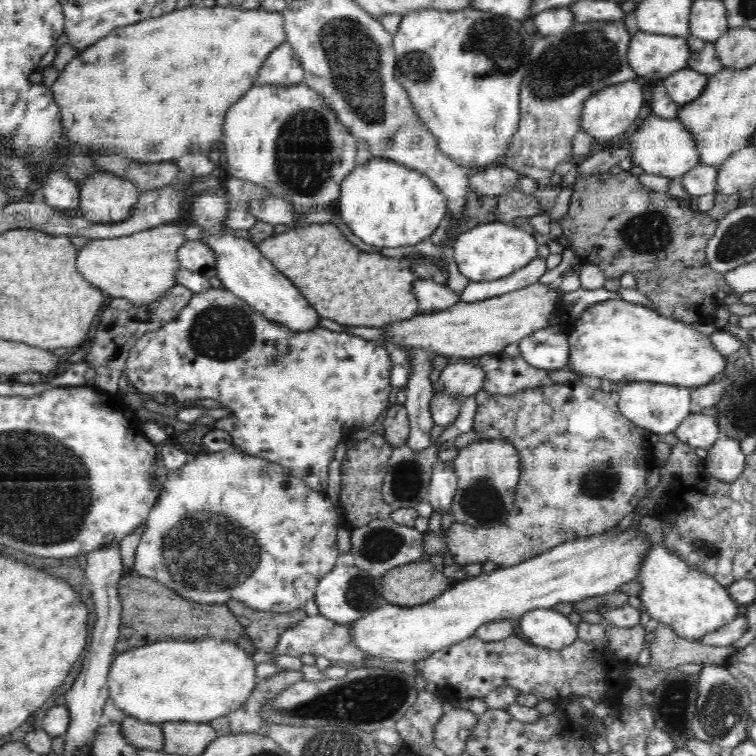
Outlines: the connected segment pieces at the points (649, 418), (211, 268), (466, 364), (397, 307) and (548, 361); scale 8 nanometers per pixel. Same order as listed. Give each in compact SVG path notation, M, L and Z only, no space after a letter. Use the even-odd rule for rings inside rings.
M629 381L618 385L617 390L620 412L628 420L634 421L636 425L660 436L675 432L681 422L695 410L691 397L693 388L691 387L670 386L658 382Z
M186 240L185 244L177 250L177 259L181 268L196 272L205 278L218 274L217 255L212 247L206 246L204 242L199 240Z
M458 357L457 359L446 366L440 373L440 379L433 383L433 394L438 389L446 389L446 391L454 391L454 393L467 397L481 390L485 372L483 368L475 362L475 357ZM457 359L460 359L460 362L458 362Z
M334 223L302 224L265 238L257 247L298 287L322 318L348 327L380 328L393 322L409 321L419 314L419 302L413 293L419 277L407 261L386 257L380 252L364 254L350 244Z
M550 326L535 330L518 342L520 357L530 366L551 371L567 368L569 361L568 329Z

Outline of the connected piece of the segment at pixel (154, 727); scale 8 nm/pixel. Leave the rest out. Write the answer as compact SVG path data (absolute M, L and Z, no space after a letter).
M126 715L121 721L122 733L139 750L162 751L165 743L162 724L142 722L136 717Z

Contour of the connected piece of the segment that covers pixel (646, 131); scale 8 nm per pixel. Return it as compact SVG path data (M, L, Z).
M654 113L643 115L637 125L633 128L634 134L630 136L629 157L631 163L638 168L642 168L644 174L655 174L656 176L666 176L675 179L692 170L700 163L700 151L697 150L697 138L689 128L686 128L680 119L667 119L656 116Z

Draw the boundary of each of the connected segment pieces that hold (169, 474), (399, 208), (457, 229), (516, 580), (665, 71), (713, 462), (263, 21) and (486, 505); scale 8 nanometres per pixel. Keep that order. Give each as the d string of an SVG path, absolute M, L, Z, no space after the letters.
M217 453L190 457L178 470L162 471L161 496L149 517L134 556L134 572L153 578L192 601L229 604L237 600L254 611L306 609L317 582L338 562L336 507L328 496L294 479L281 464L246 454Z
M380 157L355 166L342 181L338 204L348 228L362 242L380 249L422 242L438 228L447 210L447 198L424 173Z
M474 191L466 194L466 204L464 210L459 215L459 219L451 218L442 222L446 228L446 236L457 238L460 233L479 225L480 223L494 222L497 220L497 196L480 194Z
M636 528L618 534L614 532L590 535L587 538L575 539L548 550L546 553L536 555L535 558L515 563L514 566L498 567L490 573L480 573L475 577L460 576L460 584L452 590L443 591L430 602L420 603L414 607L402 607L383 602L370 614L351 624L351 643L369 656L376 656L384 660L403 661L404 663L424 659L434 651L444 646L450 646L462 639L470 638L482 624L499 619L518 621L520 617L530 610L538 608L552 609L560 602L578 602L590 596L599 596L612 593L619 586L636 578L641 570L644 560L649 556L650 542L642 542Z
M636 32L629 44L630 67L646 82L663 80L687 68L690 58L687 42L687 36Z
M721 436L708 448L704 464L705 470L713 478L724 483L734 483L749 465L749 458L742 453L737 440Z
M215 5L213 8L204 6L188 7L183 10L176 10L173 13L164 14L158 18L147 19L135 24L116 28L105 38L98 39L86 50L79 51L79 54L59 72L58 78L50 86L51 96L54 97L55 106L59 110L59 122L64 129L64 135L71 142L83 144L88 147L93 155L113 155L132 158L141 163L156 163L162 161L174 161L180 156L188 154L190 148L194 151L210 154L210 148L216 141L220 141L223 136L224 118L226 110L234 105L234 102L242 98L250 88L253 87L255 74L263 66L264 60L271 54L275 47L287 42L285 33L285 20L281 13L266 12L261 8L254 10L243 10L238 8L224 7Z
M479 439L458 451L457 457L450 462L457 474L457 490L452 504L455 522L472 528L506 522L514 502L514 488L520 480L517 447L506 439Z

